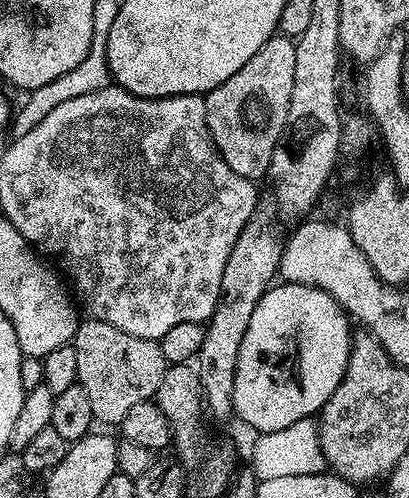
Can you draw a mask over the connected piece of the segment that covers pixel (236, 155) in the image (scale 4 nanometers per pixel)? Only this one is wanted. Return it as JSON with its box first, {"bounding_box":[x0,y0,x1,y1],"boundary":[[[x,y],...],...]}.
{"bounding_box":[204,33,295,181],"boundary":[[[277,33],[234,73],[222,85],[218,85],[213,91],[204,95],[206,105],[206,125],[212,134],[214,145],[219,149],[220,155],[242,177],[253,181],[260,181],[267,176],[268,166],[274,157],[274,149],[279,147],[288,125],[290,113],[290,93],[294,93],[294,49],[295,42],[287,36]]]}

